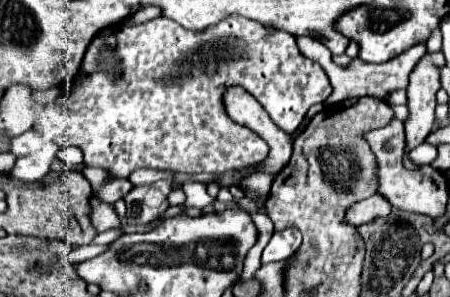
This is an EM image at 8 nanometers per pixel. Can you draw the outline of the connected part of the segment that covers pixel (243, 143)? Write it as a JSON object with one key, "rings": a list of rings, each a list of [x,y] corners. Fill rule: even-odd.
{"rings":[[[229,16],[227,20],[219,22],[217,26],[211,26],[209,30],[203,30],[203,32],[191,32],[191,30],[185,30],[181,26],[177,26],[177,22],[171,22],[169,18],[153,18],[149,20],[147,24],[141,24],[141,26],[123,26],[119,32],[117,32],[117,50],[115,54],[119,56],[121,60],[121,68],[123,68],[123,78],[117,80],[117,82],[111,82],[111,78],[107,74],[89,74],[85,76],[83,80],[83,86],[71,96],[71,98],[57,98],[55,102],[47,104],[43,110],[41,110],[41,118],[33,122],[33,130],[35,132],[41,132],[41,134],[49,134],[51,140],[55,140],[59,146],[77,146],[83,150],[85,154],[85,166],[95,166],[95,168],[103,168],[107,170],[113,178],[129,178],[129,174],[137,168],[157,168],[157,170],[175,170],[175,172],[185,172],[185,174],[201,174],[201,172],[213,172],[213,174],[221,174],[221,172],[227,172],[227,170],[235,170],[235,168],[245,168],[245,166],[251,166],[251,164],[257,164],[261,160],[267,158],[267,142],[263,138],[259,138],[253,130],[247,130],[247,126],[241,126],[237,122],[233,122],[223,106],[223,94],[229,86],[241,86],[245,88],[271,116],[271,120],[281,128],[281,130],[287,130],[287,132],[295,132],[307,110],[317,104],[317,102],[325,102],[333,88],[331,88],[331,82],[327,78],[327,74],[323,72],[323,68],[305,58],[297,44],[295,44],[295,38],[287,32],[281,32],[281,30],[271,30],[271,28],[265,28],[261,26],[259,22],[251,22],[243,16]]]}

